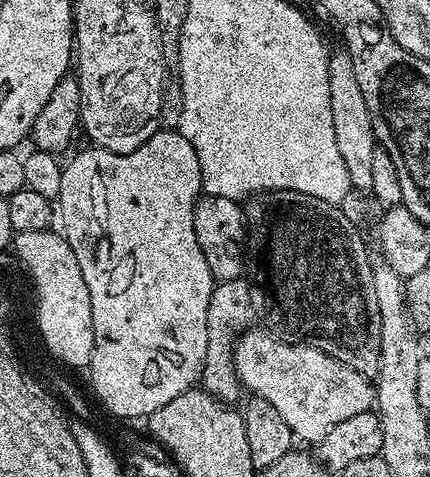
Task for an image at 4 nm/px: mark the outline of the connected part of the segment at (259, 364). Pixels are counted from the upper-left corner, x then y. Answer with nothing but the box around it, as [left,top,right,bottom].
[234,330,375,442]

